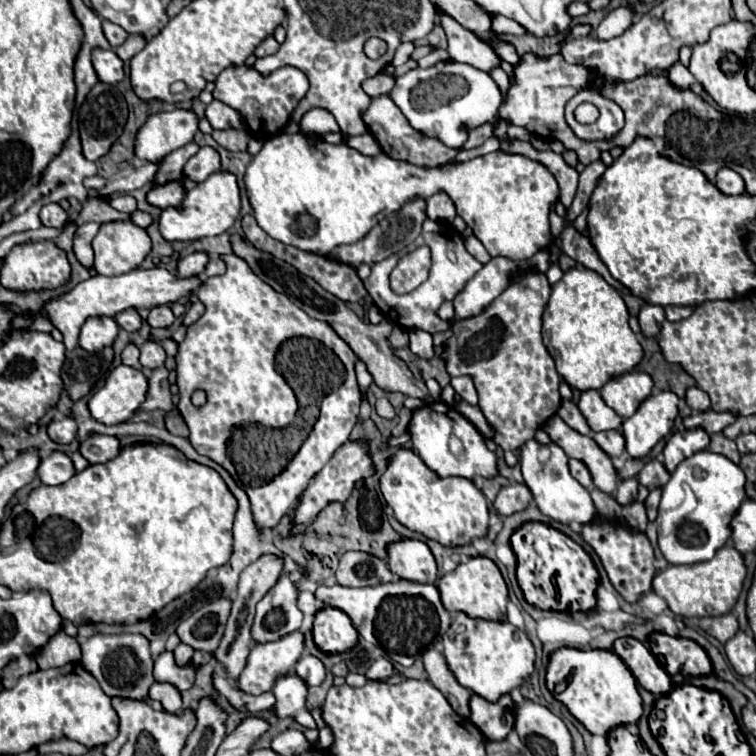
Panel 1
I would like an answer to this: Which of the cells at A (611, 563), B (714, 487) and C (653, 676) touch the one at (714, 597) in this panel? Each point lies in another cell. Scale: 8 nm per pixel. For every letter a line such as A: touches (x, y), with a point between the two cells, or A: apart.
A: touches (652, 580)
B: touches (700, 561)
C: apart

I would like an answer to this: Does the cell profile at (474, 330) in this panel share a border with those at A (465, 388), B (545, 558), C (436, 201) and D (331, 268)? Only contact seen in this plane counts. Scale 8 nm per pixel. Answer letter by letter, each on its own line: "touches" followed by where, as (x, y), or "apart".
A: touches (473, 381)
B: apart
C: apart
D: apart

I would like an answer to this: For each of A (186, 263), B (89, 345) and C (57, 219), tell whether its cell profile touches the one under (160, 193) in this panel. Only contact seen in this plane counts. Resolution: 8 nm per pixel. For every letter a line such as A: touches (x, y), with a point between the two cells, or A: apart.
A: apart
B: apart
C: apart

